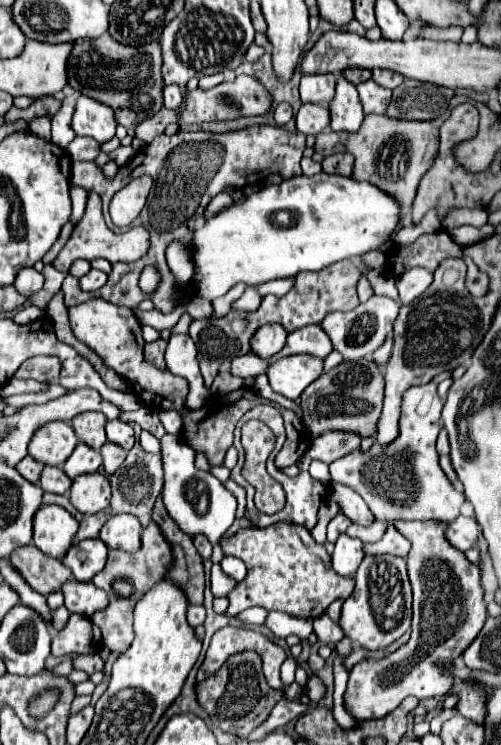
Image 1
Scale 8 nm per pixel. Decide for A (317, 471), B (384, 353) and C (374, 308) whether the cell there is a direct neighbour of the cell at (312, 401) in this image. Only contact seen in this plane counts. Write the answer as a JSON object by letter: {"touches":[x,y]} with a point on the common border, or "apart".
{"A":"apart","B":{"touches":[375,362]},"C":{"touches":[358,359]}}

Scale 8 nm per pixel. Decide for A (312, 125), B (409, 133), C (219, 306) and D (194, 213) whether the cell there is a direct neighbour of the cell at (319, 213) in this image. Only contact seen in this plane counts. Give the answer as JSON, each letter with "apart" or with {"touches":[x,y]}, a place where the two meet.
{"A":"apart","B":{"touches":[382,190]},"C":{"touches":[231,288]},"D":{"touches":[194,286]}}

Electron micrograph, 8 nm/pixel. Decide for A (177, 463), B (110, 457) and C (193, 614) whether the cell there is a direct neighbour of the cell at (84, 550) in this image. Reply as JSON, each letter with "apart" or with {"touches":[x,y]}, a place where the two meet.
{"A":"apart","B":"apart","C":"apart"}

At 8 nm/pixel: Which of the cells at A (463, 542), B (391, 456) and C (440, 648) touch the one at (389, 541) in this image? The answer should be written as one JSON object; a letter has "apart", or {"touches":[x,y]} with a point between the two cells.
{"A":"apart","B":{"touches":[381,538]},"C":{"touches":[406,538]}}

